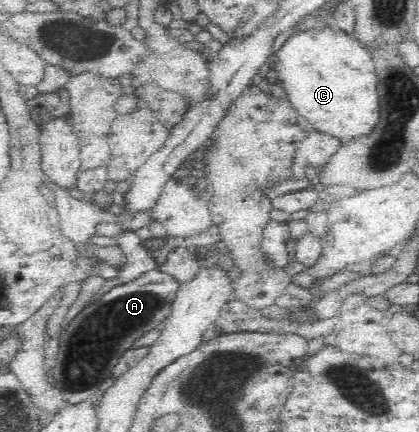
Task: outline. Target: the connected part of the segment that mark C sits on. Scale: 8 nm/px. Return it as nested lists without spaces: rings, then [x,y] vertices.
[[[321,28],[321,32],[315,34],[291,34],[283,40],[271,64],[293,110],[305,118],[305,122],[311,122],[315,133],[337,138],[341,146],[373,134],[379,122],[379,84],[365,48],[351,42],[349,36],[329,28]]]

